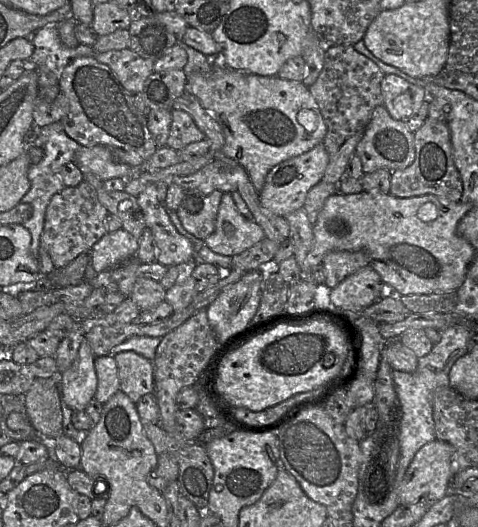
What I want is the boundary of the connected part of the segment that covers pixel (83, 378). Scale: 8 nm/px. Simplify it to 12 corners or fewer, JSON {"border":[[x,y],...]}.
{"border":[[84,339],[60,374],[60,397],[84,411],[97,388],[95,358]]}

